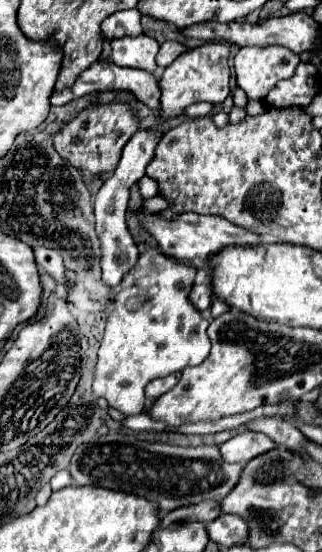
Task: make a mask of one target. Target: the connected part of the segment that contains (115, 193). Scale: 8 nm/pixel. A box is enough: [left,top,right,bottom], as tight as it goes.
[95,130,161,288]

